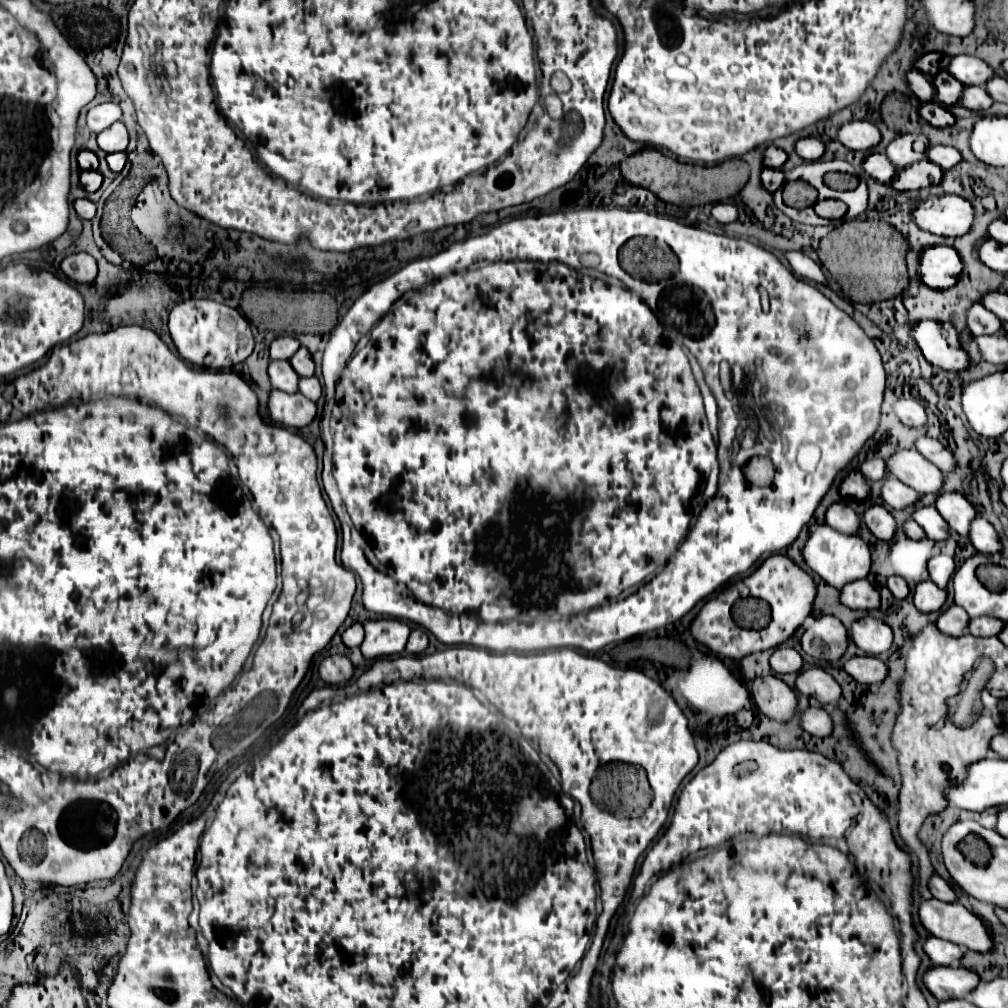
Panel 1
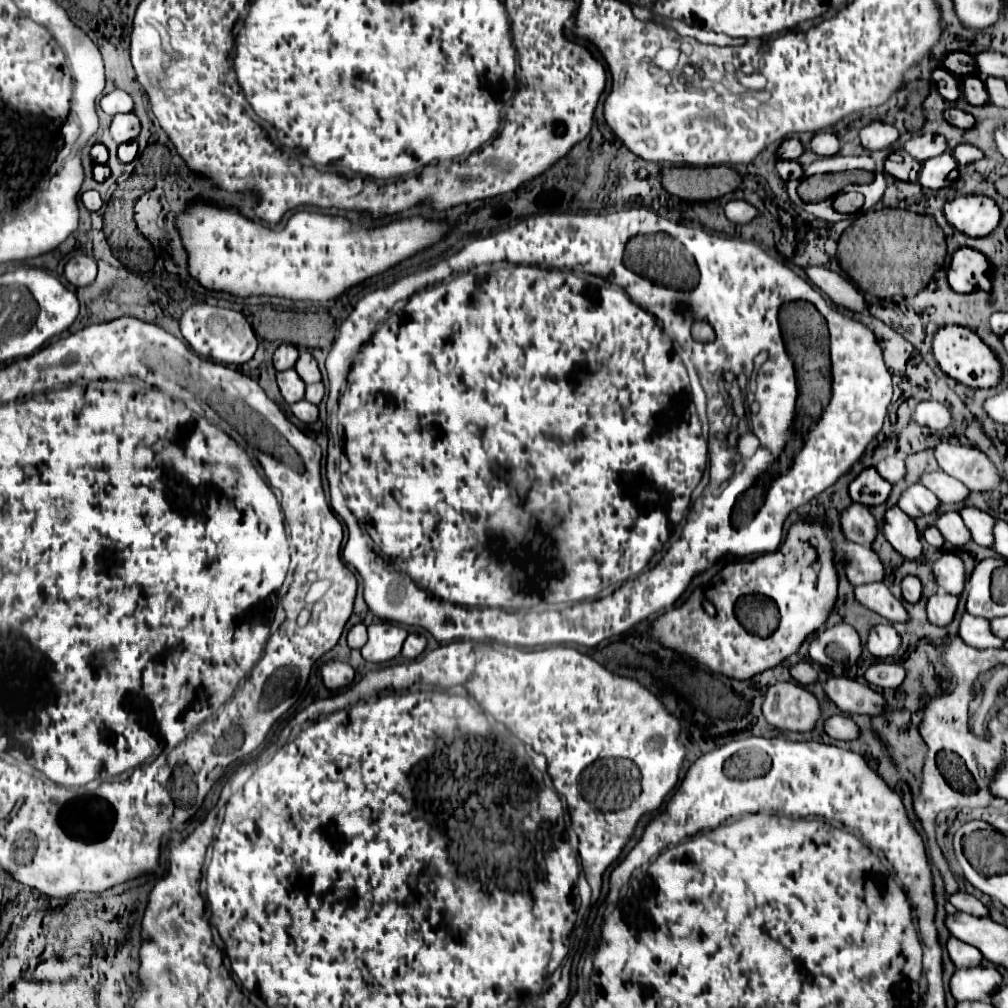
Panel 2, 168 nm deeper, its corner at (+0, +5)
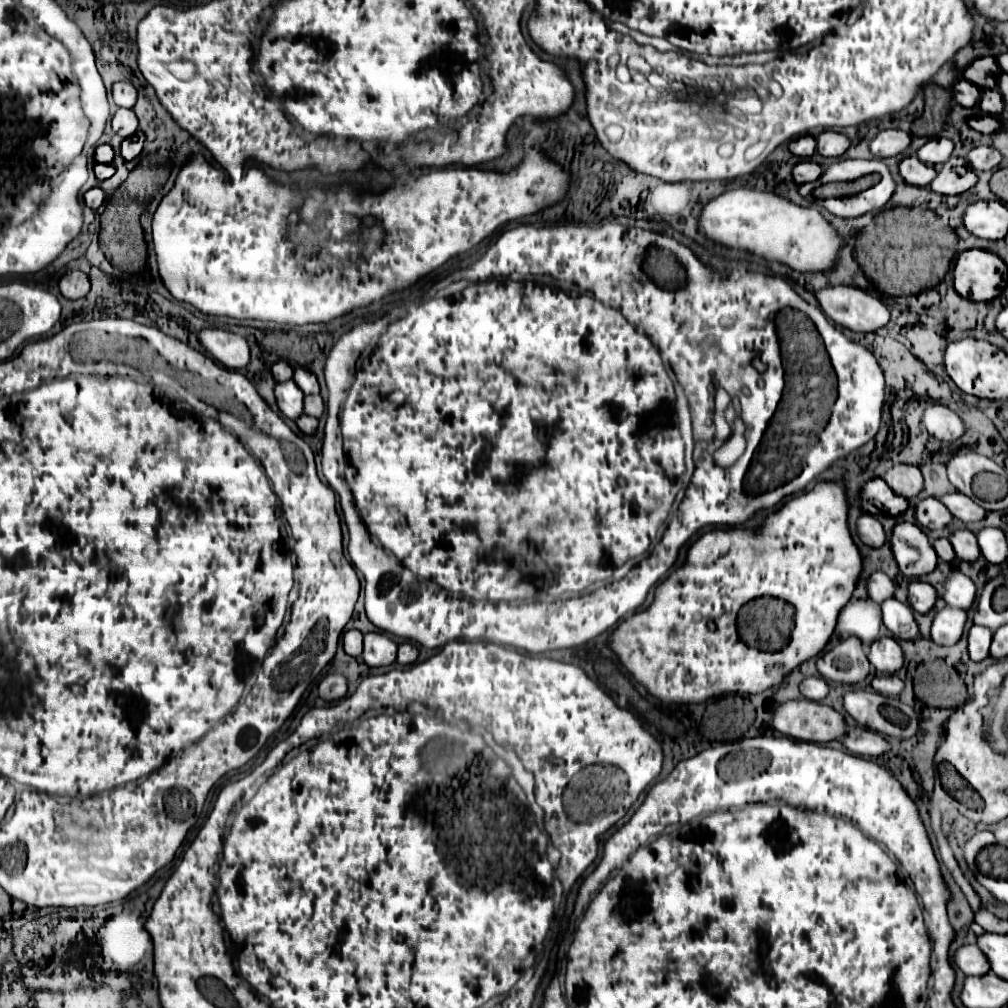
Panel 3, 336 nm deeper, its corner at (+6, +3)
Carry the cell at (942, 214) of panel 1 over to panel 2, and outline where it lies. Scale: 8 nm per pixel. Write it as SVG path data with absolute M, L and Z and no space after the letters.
M958 195L944 205L944 217L968 237L984 237L996 229L1000 209L986 195Z

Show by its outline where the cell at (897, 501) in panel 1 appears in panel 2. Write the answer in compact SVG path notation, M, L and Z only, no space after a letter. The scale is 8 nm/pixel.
M914 483L912 487L908 487L898 499L898 507L912 519L932 513L938 507L938 503L940 503L938 497L920 483Z

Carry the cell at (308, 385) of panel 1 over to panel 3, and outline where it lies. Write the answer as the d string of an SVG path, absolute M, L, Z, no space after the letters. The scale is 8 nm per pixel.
M306 395L304 397L304 413L312 415L312 417L322 417L324 413L324 401L320 395Z

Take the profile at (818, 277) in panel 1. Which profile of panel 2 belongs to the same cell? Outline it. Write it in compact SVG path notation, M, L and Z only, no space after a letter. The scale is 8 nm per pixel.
M810 265L806 267L806 275L810 277L810 281L820 287L836 305L842 305L846 309L852 311L862 311L866 307L864 297L860 295L860 291L848 281L848 277L842 277L836 271L830 271L826 267L820 265Z

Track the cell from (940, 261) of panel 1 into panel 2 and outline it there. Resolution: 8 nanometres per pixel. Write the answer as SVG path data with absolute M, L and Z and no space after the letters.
M960 247L952 253L946 277L954 291L958 293L970 293L976 289L990 289L990 277L988 277L990 265L988 259L974 249Z

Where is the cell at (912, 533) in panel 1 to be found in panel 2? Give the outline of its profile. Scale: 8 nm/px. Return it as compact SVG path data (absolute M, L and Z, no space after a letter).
M934 525L926 527L926 531L924 531L924 539L926 539L926 543L930 543L932 547L938 547L938 549L944 545L944 539L942 539L940 531L938 531Z

